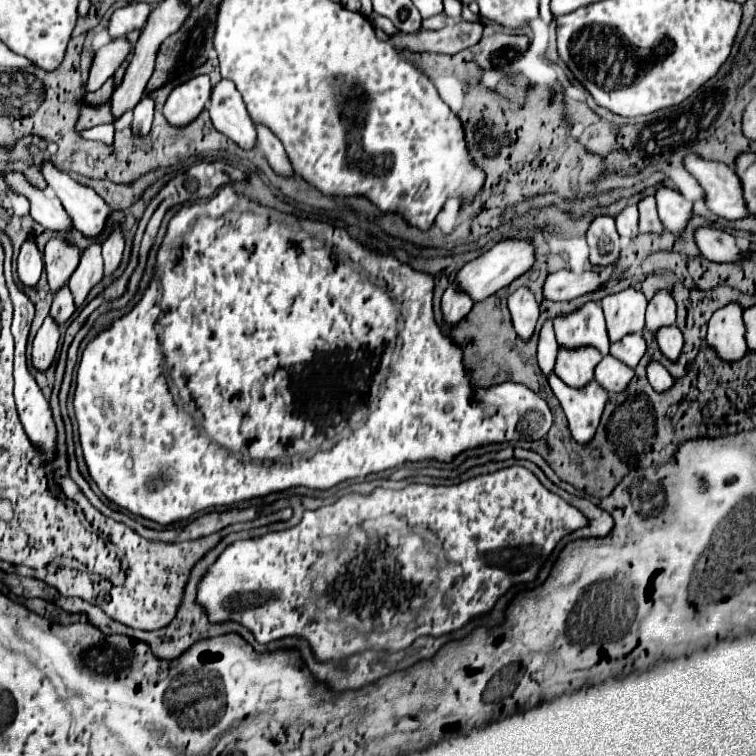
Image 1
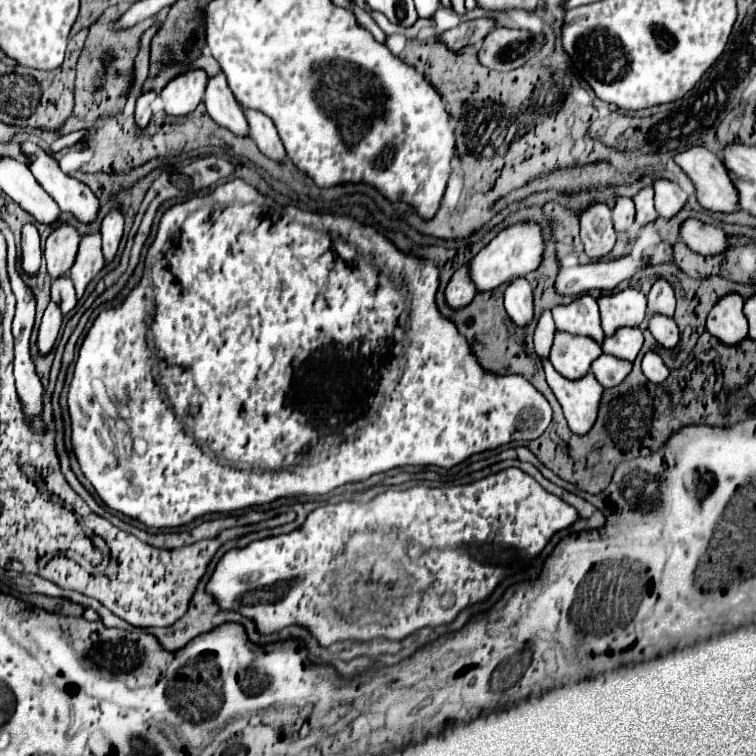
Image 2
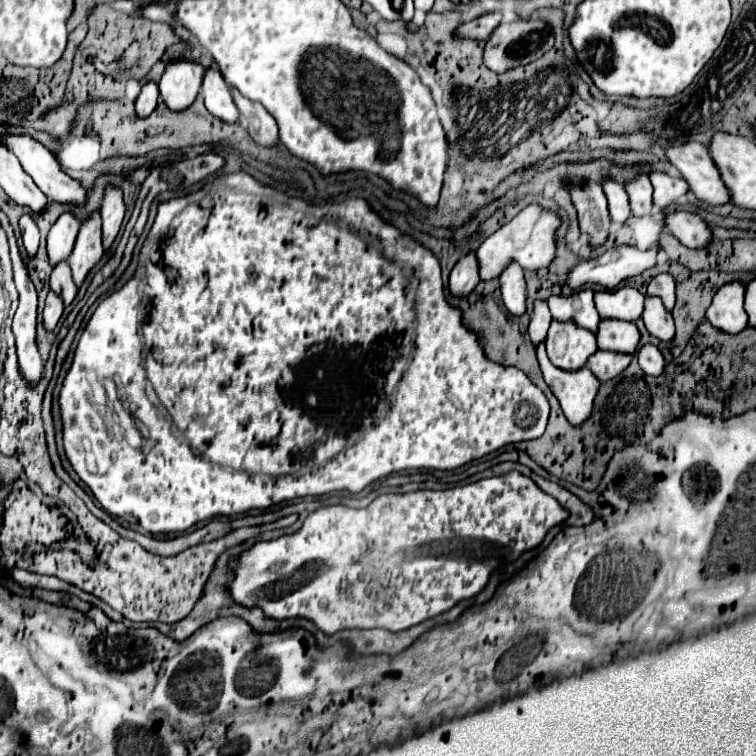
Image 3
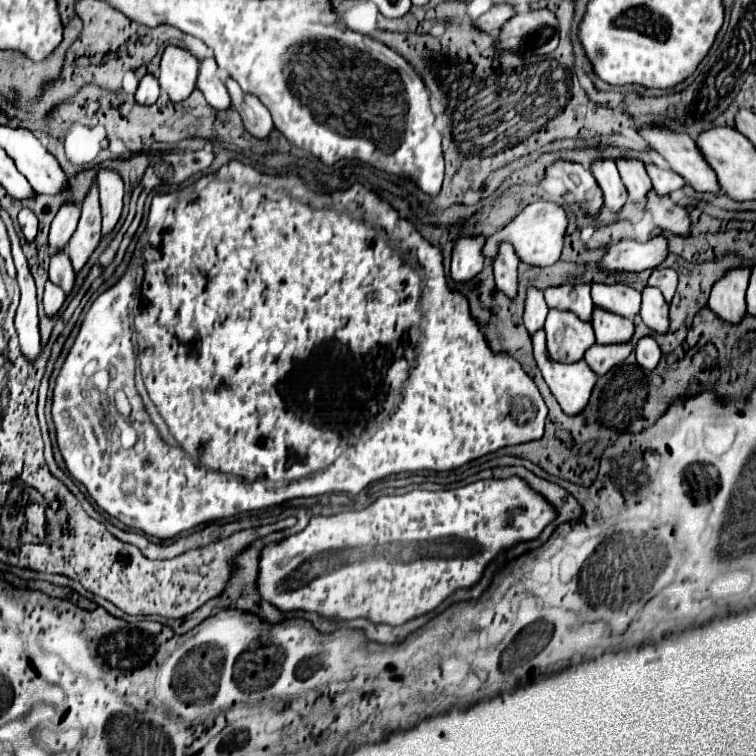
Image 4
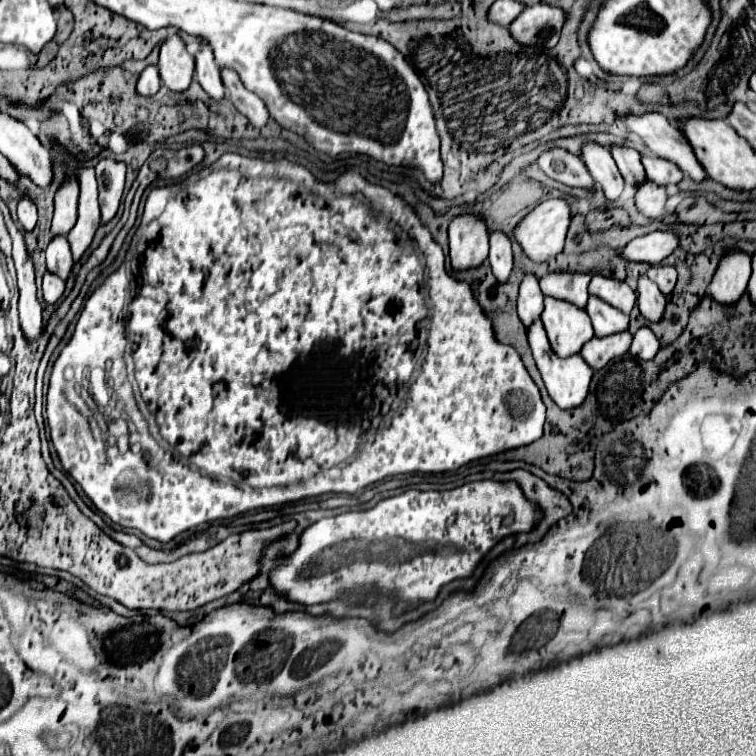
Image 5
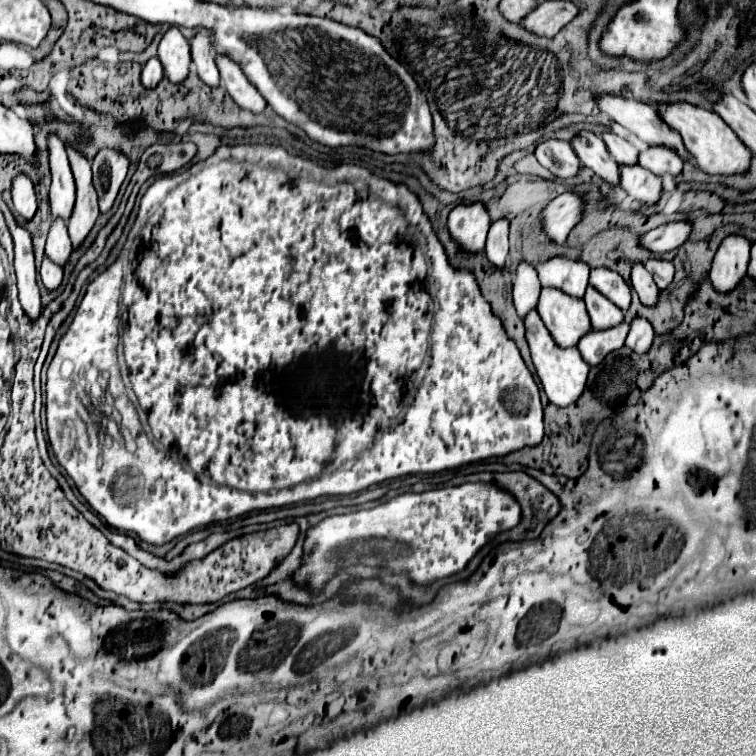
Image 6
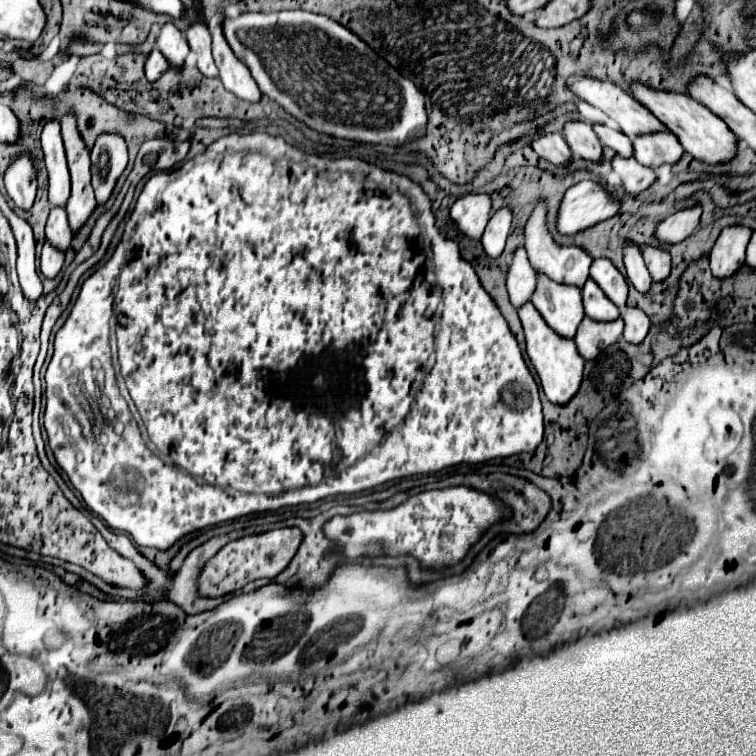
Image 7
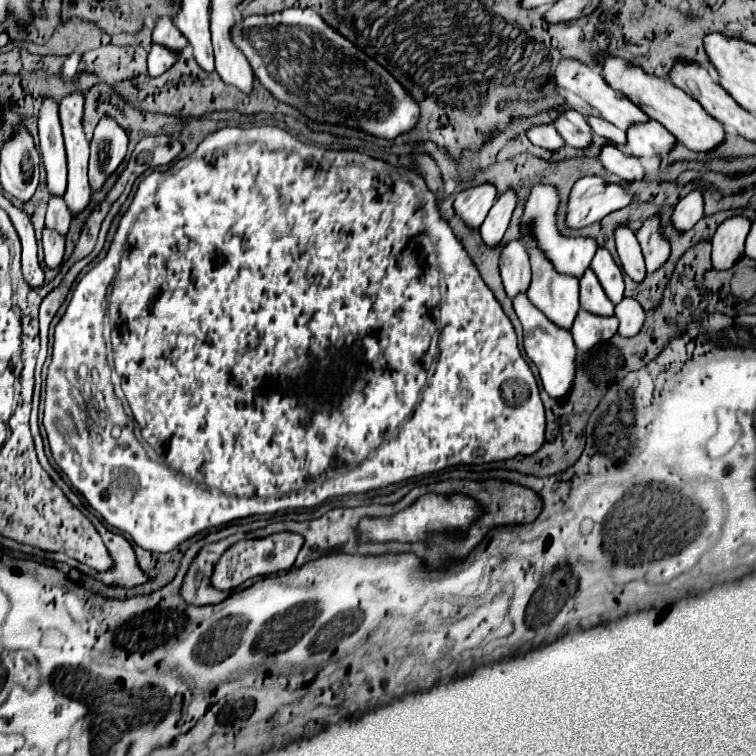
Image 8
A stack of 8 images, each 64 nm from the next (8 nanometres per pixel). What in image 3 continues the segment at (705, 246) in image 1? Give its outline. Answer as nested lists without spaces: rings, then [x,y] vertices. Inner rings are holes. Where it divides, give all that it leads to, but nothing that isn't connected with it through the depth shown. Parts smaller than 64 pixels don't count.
[[[666,208],[664,228],[668,228],[688,248],[702,248],[712,240],[712,232],[706,226],[706,222],[698,214],[692,214],[692,212]]]

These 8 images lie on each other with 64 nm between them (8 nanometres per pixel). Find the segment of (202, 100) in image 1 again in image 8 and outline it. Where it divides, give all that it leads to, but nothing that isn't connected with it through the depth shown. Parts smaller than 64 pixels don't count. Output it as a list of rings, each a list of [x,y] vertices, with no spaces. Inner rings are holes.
[[[162,16],[156,20],[156,24],[152,28],[152,42],[164,44],[166,48],[170,48],[174,52],[182,52],[184,46],[188,44],[188,40],[184,40],[184,34],[172,24],[172,20],[168,16]]]

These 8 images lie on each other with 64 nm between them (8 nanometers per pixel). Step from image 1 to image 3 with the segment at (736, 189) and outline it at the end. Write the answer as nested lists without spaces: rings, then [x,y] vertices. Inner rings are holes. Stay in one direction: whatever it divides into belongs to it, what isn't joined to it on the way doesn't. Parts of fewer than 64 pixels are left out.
[[[700,142],[670,144],[664,148],[668,162],[682,174],[698,200],[708,204],[724,204],[730,192],[724,186],[718,168],[712,164],[708,148]]]

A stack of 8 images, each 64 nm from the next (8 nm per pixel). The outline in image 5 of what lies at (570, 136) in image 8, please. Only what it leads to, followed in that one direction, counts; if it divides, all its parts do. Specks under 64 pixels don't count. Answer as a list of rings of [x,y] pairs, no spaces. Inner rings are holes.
[[[592,140],[582,144],[580,156],[590,172],[590,176],[594,178],[594,182],[598,186],[602,186],[606,198],[610,202],[616,202],[624,190],[624,178],[618,172],[618,166],[610,154],[610,150],[606,146],[600,146]]]

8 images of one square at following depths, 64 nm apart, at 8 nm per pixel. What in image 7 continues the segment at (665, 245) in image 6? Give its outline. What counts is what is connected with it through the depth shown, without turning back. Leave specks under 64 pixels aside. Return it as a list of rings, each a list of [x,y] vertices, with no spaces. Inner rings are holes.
[[[700,204],[686,206],[682,210],[676,210],[672,216],[668,216],[656,230],[656,240],[676,244],[688,238],[698,226],[700,226]]]

